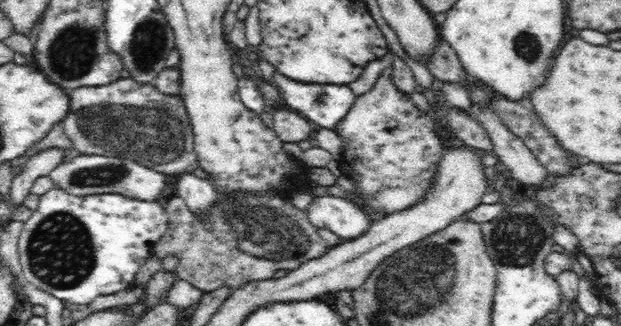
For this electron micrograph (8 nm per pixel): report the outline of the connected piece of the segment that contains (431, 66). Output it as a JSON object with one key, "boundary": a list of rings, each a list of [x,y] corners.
{"boundary":[[[439,41],[427,67],[435,79],[442,83],[459,83],[465,87],[468,87],[468,83],[474,83],[455,51],[446,42]]]}

